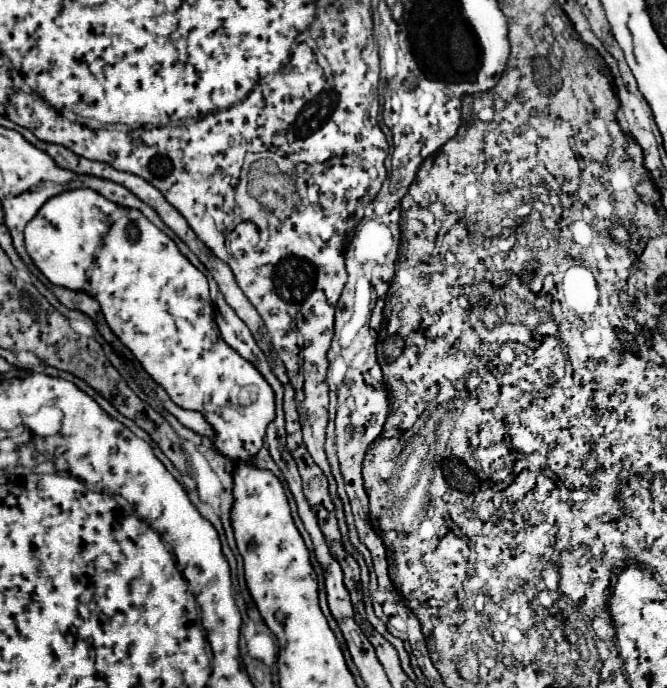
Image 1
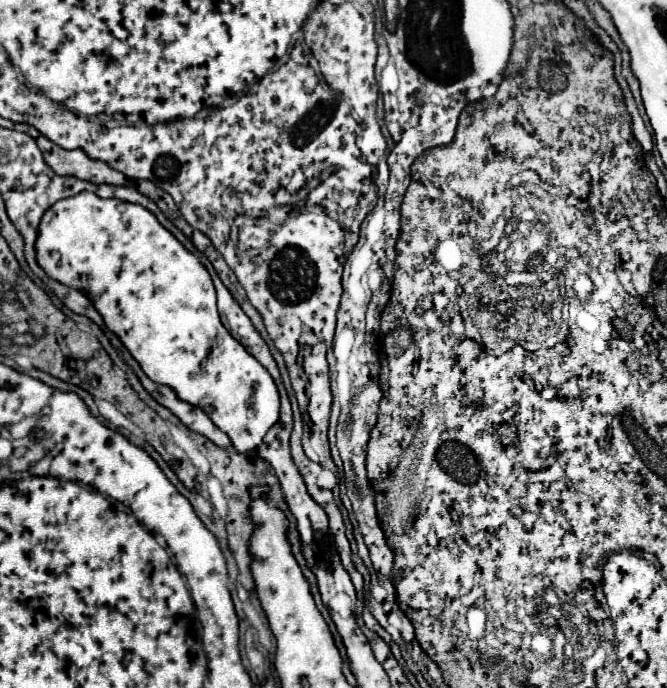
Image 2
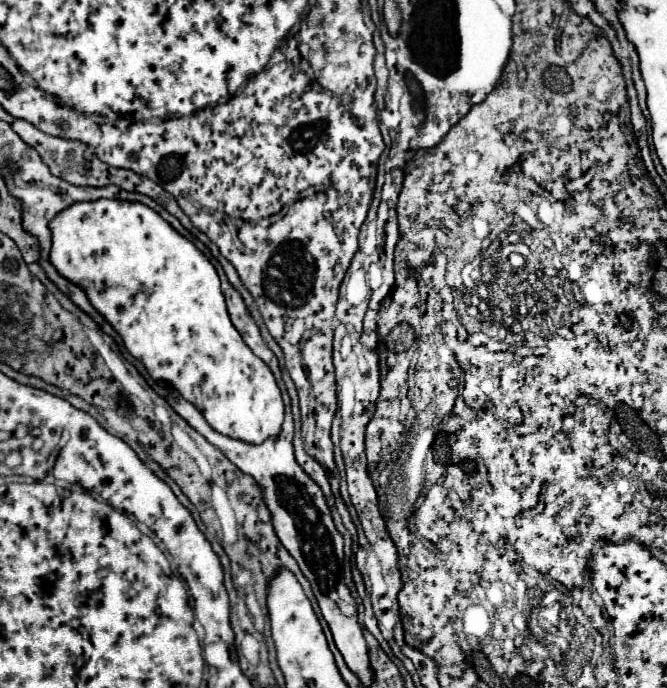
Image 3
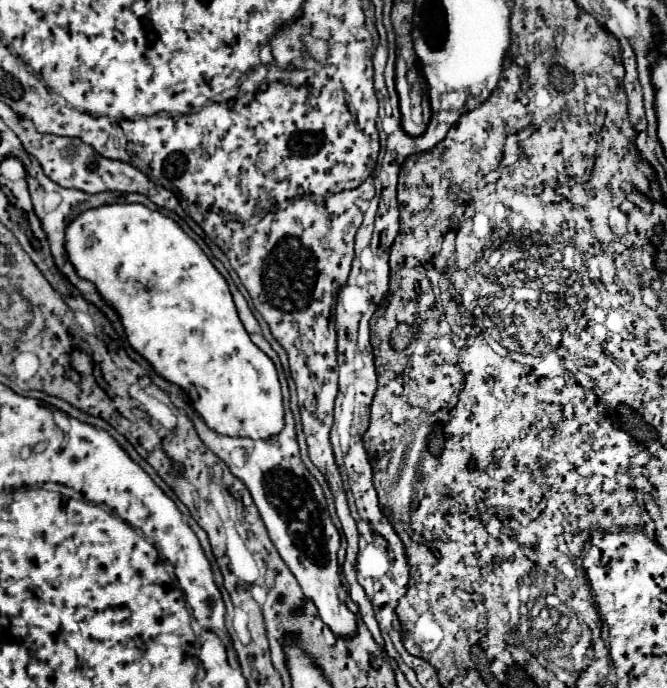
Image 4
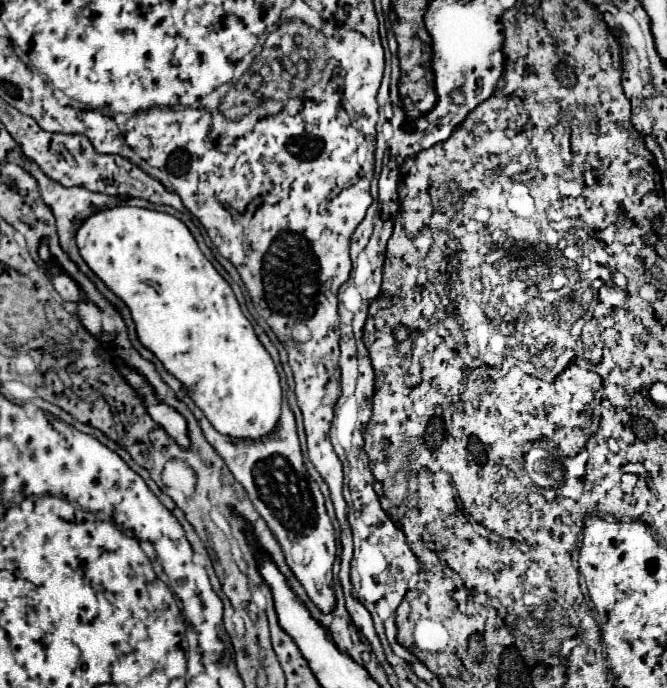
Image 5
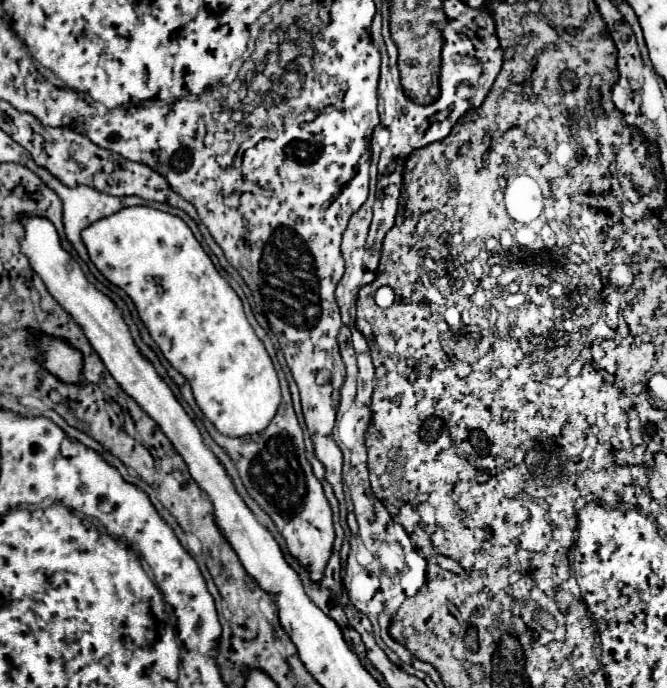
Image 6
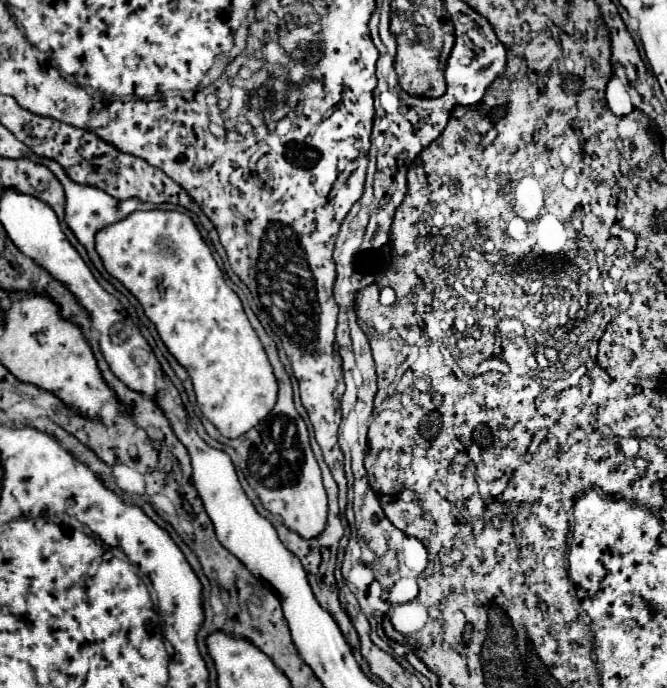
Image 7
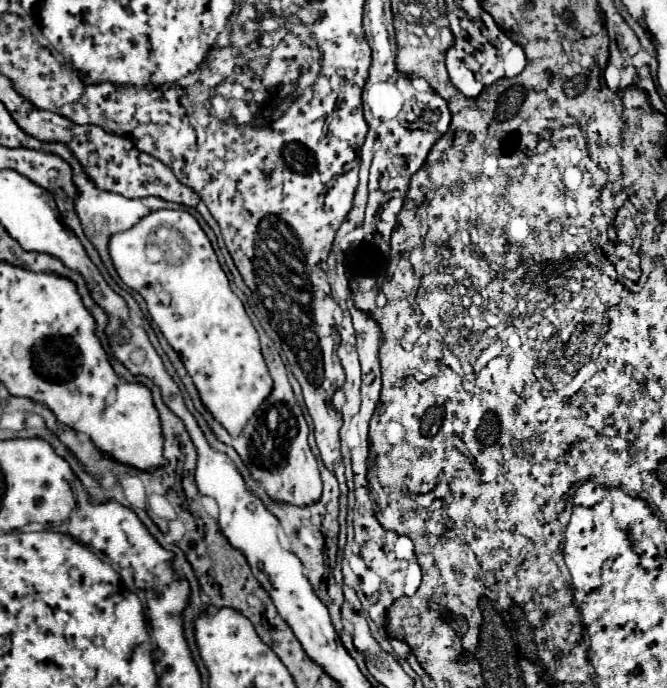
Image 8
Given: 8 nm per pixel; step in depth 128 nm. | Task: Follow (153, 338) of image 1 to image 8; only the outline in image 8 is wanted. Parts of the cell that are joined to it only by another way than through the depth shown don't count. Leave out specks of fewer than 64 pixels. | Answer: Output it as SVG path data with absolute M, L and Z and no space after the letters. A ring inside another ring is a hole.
M156 210L130 230L112 236L110 256L122 282L142 294L152 320L158 324L168 344L180 354L204 406L232 436L238 436L244 424L252 418L252 412L256 412L272 390L272 378L260 354L258 332L252 326L244 304L232 292L230 282L218 264L216 252L196 218L186 210ZM164 296L170 296L168 304L164 304Z

